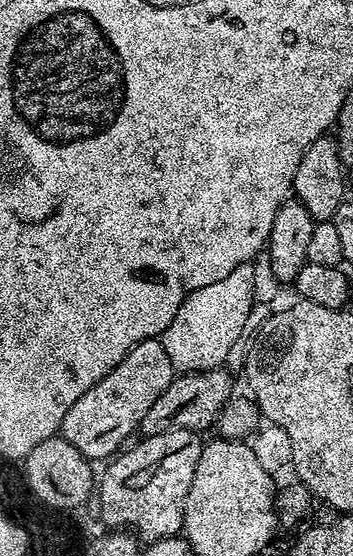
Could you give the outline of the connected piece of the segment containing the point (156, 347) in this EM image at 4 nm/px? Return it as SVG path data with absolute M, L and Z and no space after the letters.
M162 340L137 343L129 355L125 355L125 359L121 359L121 363L109 371L109 375L89 387L89 391L85 391L85 395L81 395L81 399L69 407L61 435L88 459L110 458L118 454L124 448L123 440L138 430L141 419L145 419L145 411L157 403L161 391L165 391L176 376L175 368L169 363L169 355L165 355Z

